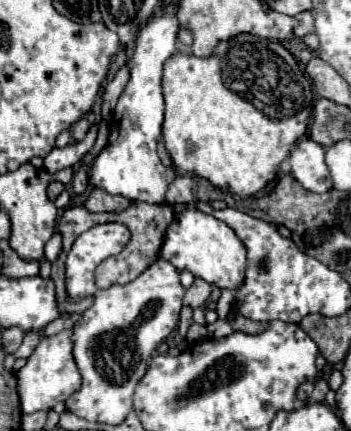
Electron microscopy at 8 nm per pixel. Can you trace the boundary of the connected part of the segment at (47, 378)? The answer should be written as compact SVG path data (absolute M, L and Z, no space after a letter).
M66 328L54 336L46 336L36 346L34 354L28 358L26 366L16 372L18 380L18 394L22 412L30 414L36 410L52 410L58 402L68 400L74 392L80 390L82 378L78 372L78 366L72 356L72 328Z

